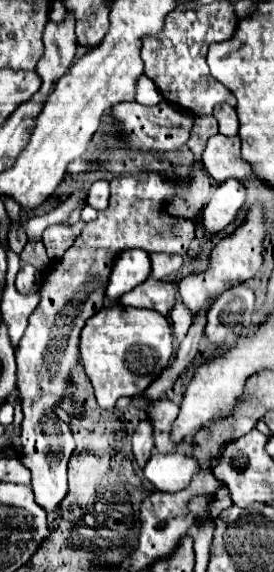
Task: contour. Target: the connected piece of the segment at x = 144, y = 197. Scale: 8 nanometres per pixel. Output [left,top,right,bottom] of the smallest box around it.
[17,171,195,509]

